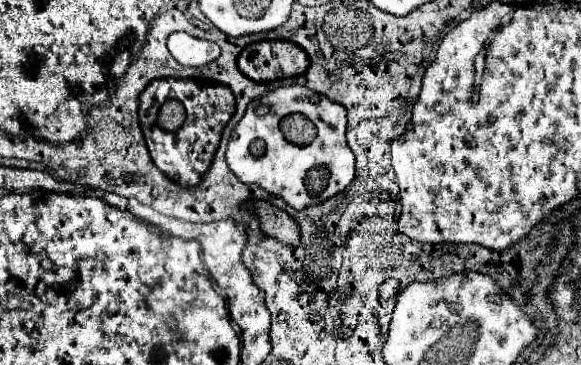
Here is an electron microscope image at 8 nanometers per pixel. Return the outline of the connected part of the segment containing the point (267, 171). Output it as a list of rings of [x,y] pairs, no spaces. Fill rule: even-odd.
[[[288,86],[276,88],[266,96],[248,104],[244,118],[236,124],[232,138],[226,148],[226,162],[232,174],[242,184],[258,184],[262,190],[280,196],[292,208],[302,210],[314,202],[324,202],[334,194],[346,190],[346,186],[354,180],[354,154],[346,144],[346,108],[338,102],[328,100],[304,86]],[[258,106],[268,106],[268,114],[258,116]]]

